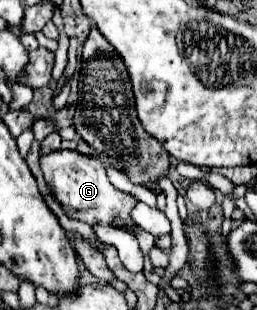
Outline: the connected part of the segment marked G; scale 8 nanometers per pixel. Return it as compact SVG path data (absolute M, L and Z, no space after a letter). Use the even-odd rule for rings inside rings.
M55 150L51 154L41 156L41 170L53 198L61 204L61 208L69 218L81 220L91 226L113 224L113 220L119 218L123 222L123 230L135 234L137 224L131 218L131 210L139 200L133 194L117 190L109 182L103 160L99 156L87 156L75 150Z

